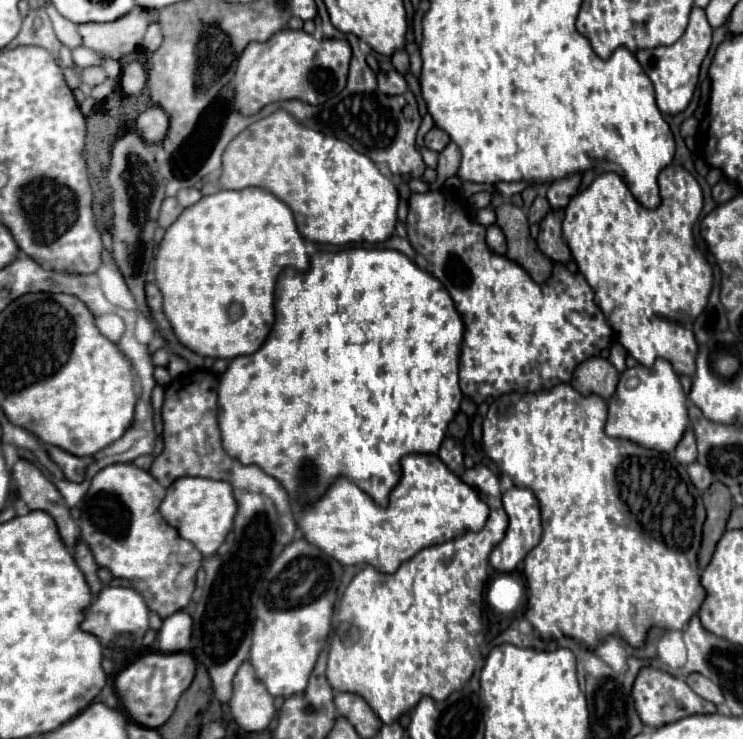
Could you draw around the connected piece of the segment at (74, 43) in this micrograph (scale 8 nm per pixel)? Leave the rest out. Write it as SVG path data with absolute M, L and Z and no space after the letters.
M46 3L46 11L48 11L48 15L50 15L52 23L54 23L54 31L56 31L58 39L62 41L62 45L66 45L68 49L80 47L82 45L82 37L78 35L78 25L68 21L68 19L64 19L50 3Z

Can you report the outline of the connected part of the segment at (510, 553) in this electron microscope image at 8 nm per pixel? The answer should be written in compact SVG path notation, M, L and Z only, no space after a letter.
M512 487L510 491L506 491L502 495L502 501L504 501L504 511L508 515L508 529L506 529L506 537L490 553L490 565L500 573L510 573L520 565L520 561L526 557L526 553L532 551L540 543L542 525L540 525L538 501L530 489Z

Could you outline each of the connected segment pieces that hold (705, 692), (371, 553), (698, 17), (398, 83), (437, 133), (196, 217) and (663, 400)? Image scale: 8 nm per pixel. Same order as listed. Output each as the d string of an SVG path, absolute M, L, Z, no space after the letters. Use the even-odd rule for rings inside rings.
M690 673L688 679L686 679L686 683L690 685L692 691L696 691L696 693L698 693L700 697L704 697L706 701L710 701L710 703L714 703L714 705L724 703L724 697L722 697L720 687L718 687L716 683L712 683L708 677L704 677L704 675L700 675L700 673Z
M408 455L400 461L400 467L402 477L390 491L386 507L374 503L372 497L346 477L334 479L326 493L300 513L298 527L304 539L342 565L360 563L384 573L396 573L396 569L420 549L450 541L468 529L484 527L488 505L436 455Z
M692 7L688 27L686 27L684 35L676 43L660 45L660 47L654 47L654 49L636 51L638 63L642 65L644 73L654 83L656 103L658 103L658 109L664 115L676 115L676 113L682 113L688 107L688 103L690 103L690 99L694 95L696 83L698 83L700 63L706 57L706 53L710 49L710 43L712 43L712 27L708 25L706 13L700 7Z
M380 71L378 73L378 89L388 95L400 95L408 89L406 79L398 71Z
M432 127L432 129L428 131L428 135L424 137L424 145L426 145L428 149L432 149L432 151L438 151L438 153L448 145L448 141L450 141L448 133L444 133L444 131L438 129L438 127Z
M246 187L240 191L206 195L198 203L186 207L160 241L154 259L154 275L156 287L164 295L164 315L178 341L202 357L234 359L254 353L268 337L274 321L274 285L280 271L284 267L294 267L304 272L309 265L306 241L298 233L288 205L262 187ZM232 303L242 305L242 315L236 321L228 317Z
M656 359L652 367L636 365L620 375L616 393L608 405L606 433L616 439L636 441L648 449L660 449L670 453L676 449L680 437L688 427L688 407L686 393L672 365L666 359Z

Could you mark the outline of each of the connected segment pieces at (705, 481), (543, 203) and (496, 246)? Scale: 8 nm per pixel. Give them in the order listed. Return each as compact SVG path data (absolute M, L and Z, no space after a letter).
M698 461L688 465L688 475L690 475L690 481L696 485L696 489L700 489L700 491L706 491L710 487L710 483L712 483L710 469L700 465Z
M536 197L532 207L530 207L530 215L528 215L528 221L530 223L538 223L546 213L550 211L550 203L546 197Z
M490 225L490 227L488 227L486 243L488 243L488 247L490 247L494 253L500 253L500 255L506 253L506 239L504 239L504 233L502 233L502 229L500 229L498 225Z

